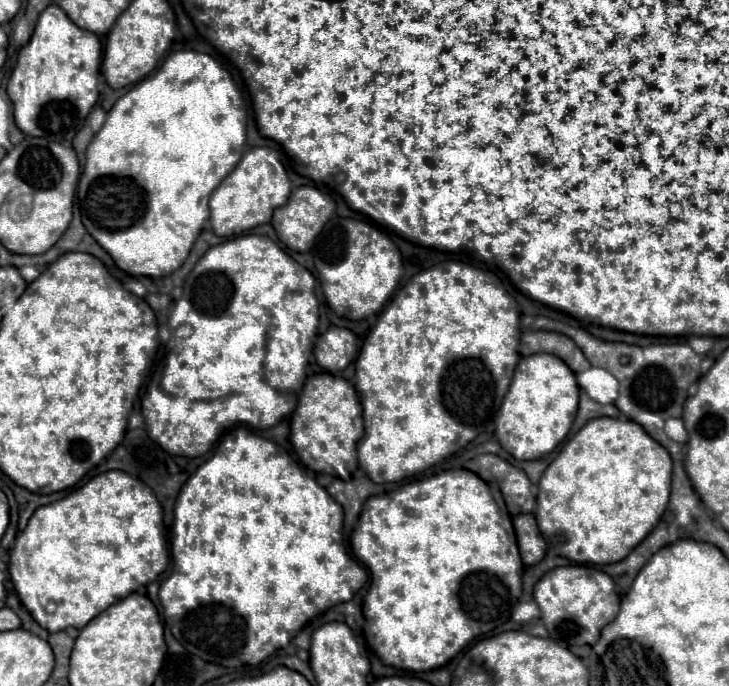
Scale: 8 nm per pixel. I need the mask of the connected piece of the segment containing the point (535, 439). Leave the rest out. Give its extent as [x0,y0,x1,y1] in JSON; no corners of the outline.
[496,354,578,460]

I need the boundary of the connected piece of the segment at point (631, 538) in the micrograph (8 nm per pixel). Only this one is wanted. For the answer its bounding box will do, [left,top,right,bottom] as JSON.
[534,418,672,564]

